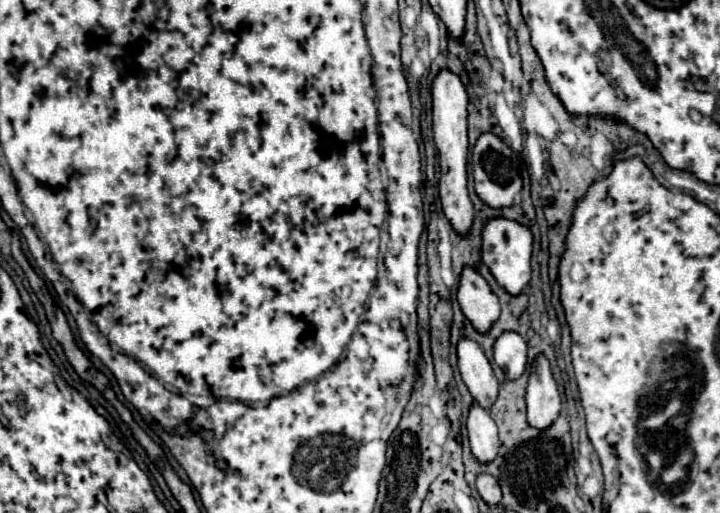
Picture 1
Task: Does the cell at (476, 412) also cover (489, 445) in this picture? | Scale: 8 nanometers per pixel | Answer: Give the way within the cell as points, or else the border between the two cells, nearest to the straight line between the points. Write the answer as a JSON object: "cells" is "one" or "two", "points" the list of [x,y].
{"cells":"one","points":[[481,429]]}

